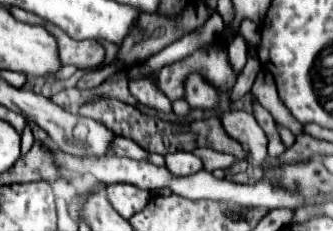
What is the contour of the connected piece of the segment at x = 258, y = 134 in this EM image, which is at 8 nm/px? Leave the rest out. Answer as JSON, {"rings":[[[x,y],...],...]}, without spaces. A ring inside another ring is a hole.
{"rings":[[[227,110],[219,114],[219,120],[225,132],[250,152],[253,176],[261,178],[263,176],[261,165],[268,156],[268,139],[263,128],[253,118],[253,114],[243,110]]]}

